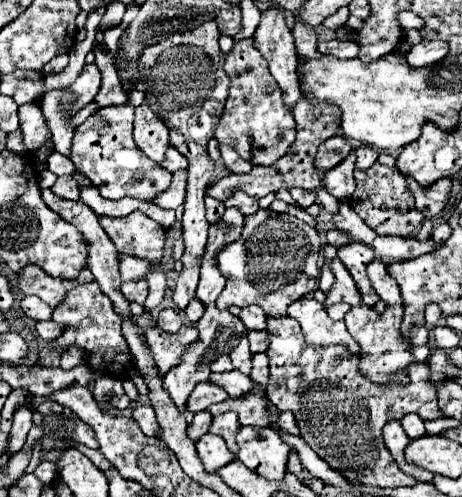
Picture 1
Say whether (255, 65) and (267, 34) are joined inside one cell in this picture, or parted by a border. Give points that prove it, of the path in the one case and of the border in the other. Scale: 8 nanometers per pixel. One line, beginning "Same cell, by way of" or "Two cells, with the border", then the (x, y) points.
Two cells, with the border (253, 37), (255, 39), (254, 45), (259, 49), (263, 58), (267, 60), (269, 70), (279, 85), (280, 91), (282, 91), (282, 99), (288, 109)

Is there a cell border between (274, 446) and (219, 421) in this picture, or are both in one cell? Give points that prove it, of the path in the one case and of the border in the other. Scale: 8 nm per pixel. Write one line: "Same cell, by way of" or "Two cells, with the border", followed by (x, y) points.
Two cells, with the border (236, 455), (239, 453), (239, 447), (236, 443), (236, 435), (239, 431), (240, 426)

